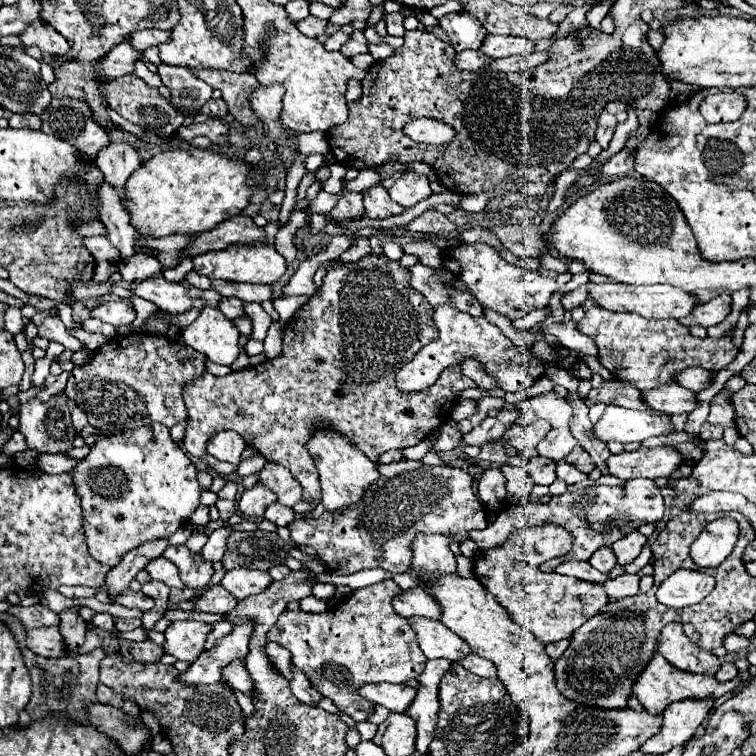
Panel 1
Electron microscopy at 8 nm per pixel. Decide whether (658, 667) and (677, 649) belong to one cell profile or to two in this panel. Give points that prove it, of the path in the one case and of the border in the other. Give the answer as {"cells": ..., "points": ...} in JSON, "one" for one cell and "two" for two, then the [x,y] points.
{"cells":"two","points":[[657,653],[660,653],[670,664],[672,664],[672,666],[675,666],[678,670],[684,670],[684,672],[693,672],[696,674],[715,675]]}

